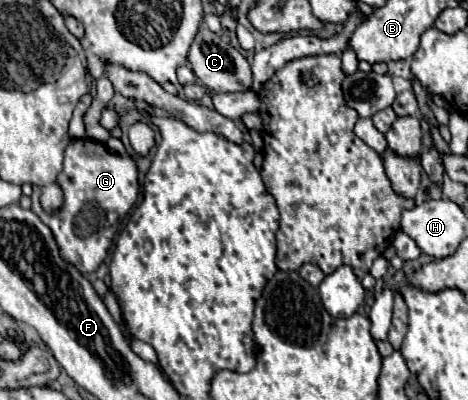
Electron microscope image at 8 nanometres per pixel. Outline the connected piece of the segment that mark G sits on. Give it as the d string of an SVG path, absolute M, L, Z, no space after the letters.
M76 138L64 150L64 168L56 176L62 188L64 202L60 210L48 214L40 206L40 186L32 188L32 212L52 230L64 260L74 264L82 274L94 272L106 258L116 226L132 210L138 200L138 166L132 158L132 168L126 156L112 154L102 142L92 138Z

